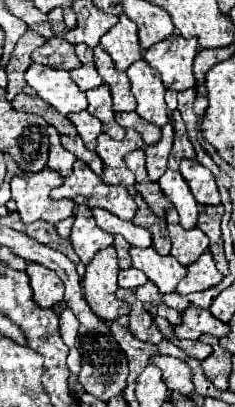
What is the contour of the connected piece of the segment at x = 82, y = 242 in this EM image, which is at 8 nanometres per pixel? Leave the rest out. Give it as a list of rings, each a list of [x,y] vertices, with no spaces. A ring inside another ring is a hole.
[[[80,205],[76,211],[76,221],[72,227],[70,243],[76,251],[76,255],[80,257],[80,261],[84,265],[88,265],[100,249],[112,245],[112,235],[98,229],[96,221],[92,221],[90,207]]]

